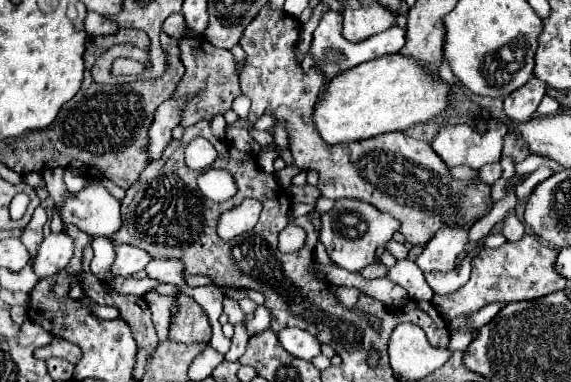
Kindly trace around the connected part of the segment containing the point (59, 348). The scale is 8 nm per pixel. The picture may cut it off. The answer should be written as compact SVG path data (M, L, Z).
M55 338L49 346L35 350L35 356L37 356L39 360L47 360L47 358L51 358L51 356L59 356L59 358L69 360L71 364L77 364L77 362L81 360L81 350L79 350L79 346L71 344L69 340Z

